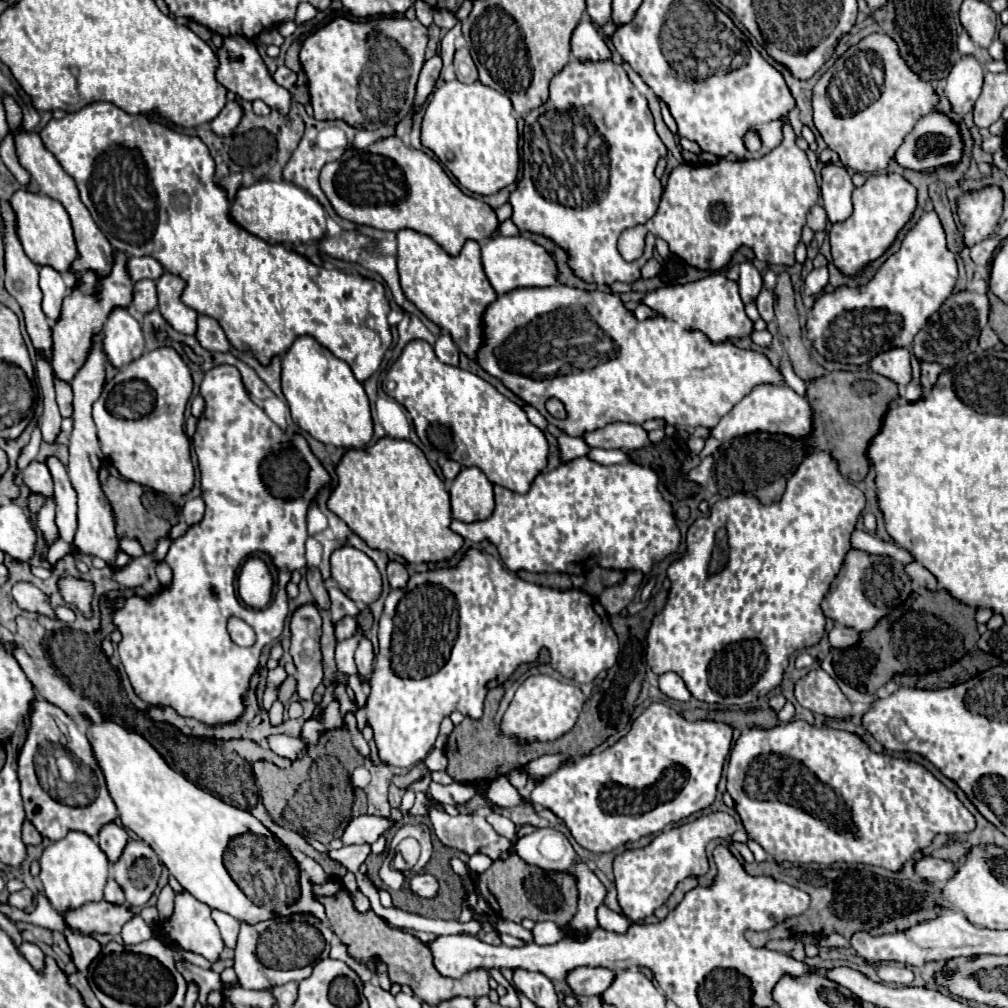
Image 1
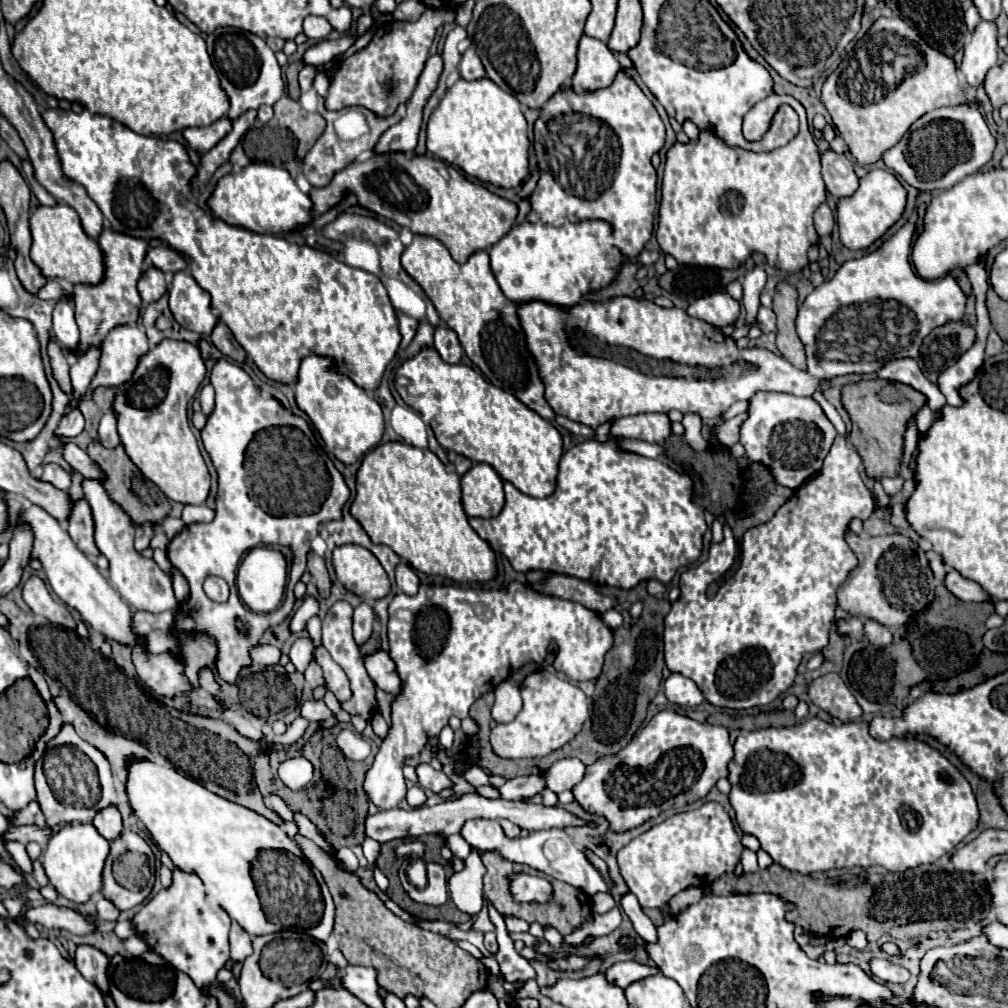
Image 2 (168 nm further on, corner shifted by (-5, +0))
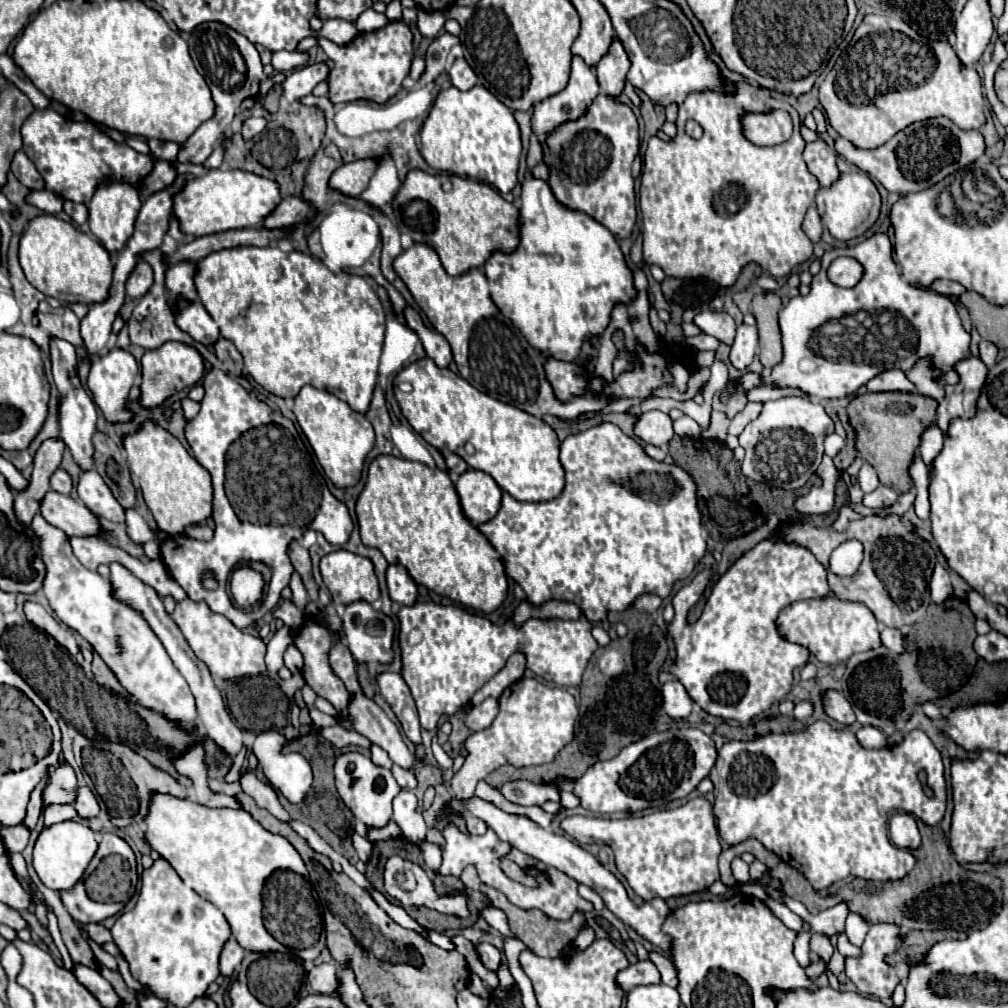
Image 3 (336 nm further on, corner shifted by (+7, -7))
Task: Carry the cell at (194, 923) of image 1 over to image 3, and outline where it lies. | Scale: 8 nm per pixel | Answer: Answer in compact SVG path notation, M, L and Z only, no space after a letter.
M157 859L151 869L143 871L141 883L143 885L141 885L137 905L131 911L119 915L119 919L111 929L113 941L129 961L131 973L139 983L147 985L151 993L155 993L157 997L177 1007L187 1007L189 1003L193 1003L193 999L203 997L207 987L217 979L219 953L223 943L231 937L229 923L213 903L209 903L193 889L189 889L165 859Z

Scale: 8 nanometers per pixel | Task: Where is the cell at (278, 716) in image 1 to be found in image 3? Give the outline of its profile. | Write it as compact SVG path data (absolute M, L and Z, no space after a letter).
M263 731L253 743L253 753L263 765L263 773L273 789L277 789L287 801L299 803L311 787L311 767L299 753L283 755L285 737L277 731Z

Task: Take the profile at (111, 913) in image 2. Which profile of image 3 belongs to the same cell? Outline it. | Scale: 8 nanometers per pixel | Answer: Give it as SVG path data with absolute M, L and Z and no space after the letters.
M89 923L87 933L89 933L89 939L99 943L99 945L105 943L105 941L111 941L111 931L105 929L101 923Z

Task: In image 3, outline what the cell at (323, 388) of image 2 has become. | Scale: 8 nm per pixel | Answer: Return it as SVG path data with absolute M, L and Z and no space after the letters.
M313 385L301 387L299 395L293 399L293 413L305 437L309 439L319 465L325 475L337 487L351 487L361 479L361 469L367 453L373 449L375 433L371 423L353 411L345 401L331 395L329 391L315 389Z

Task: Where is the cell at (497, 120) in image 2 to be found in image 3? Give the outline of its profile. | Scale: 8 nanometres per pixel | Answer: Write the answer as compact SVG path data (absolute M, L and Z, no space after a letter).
M451 85L437 95L421 127L421 155L437 171L475 179L493 185L499 193L509 193L517 185L519 125L513 113L483 85L475 85L469 91L459 91Z

